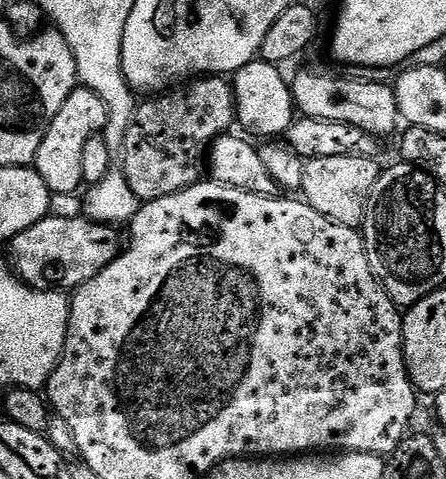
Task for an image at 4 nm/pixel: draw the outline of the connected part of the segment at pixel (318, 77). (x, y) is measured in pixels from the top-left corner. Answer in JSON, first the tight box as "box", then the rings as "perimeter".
{"box":[292,72,400,138],"perimeter":[[[298,72],[292,78],[294,107],[302,116],[356,126],[369,136],[383,138],[399,131],[400,117],[393,87],[374,80],[341,80],[330,72]]]}

